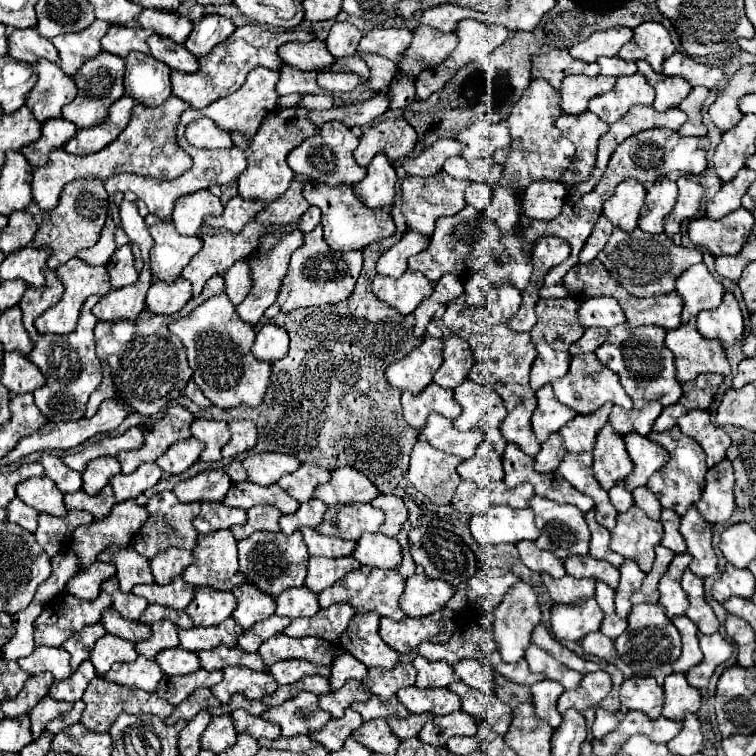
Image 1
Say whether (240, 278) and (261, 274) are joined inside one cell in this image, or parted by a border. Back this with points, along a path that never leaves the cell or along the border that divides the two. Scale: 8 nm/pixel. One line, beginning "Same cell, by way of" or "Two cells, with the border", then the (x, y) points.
Two cells, with the border (235, 307), (241, 304), (242, 300), (252, 290), (252, 265), (250, 258)

